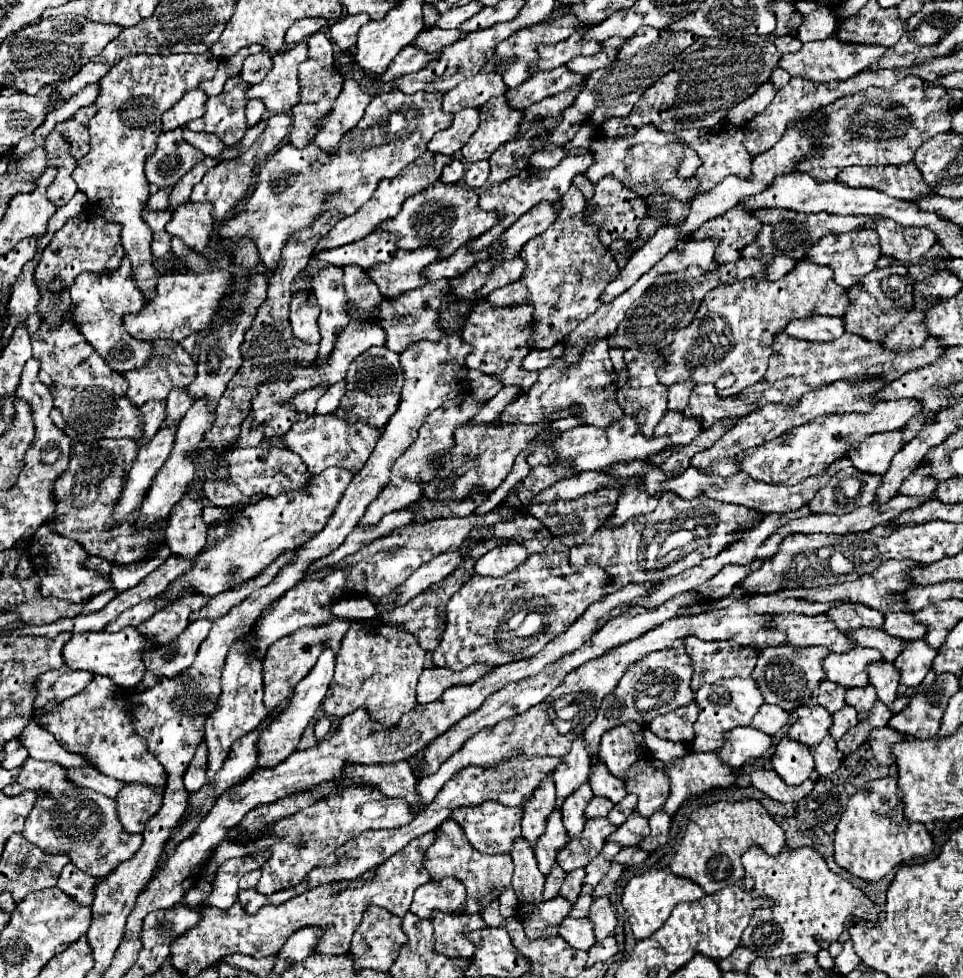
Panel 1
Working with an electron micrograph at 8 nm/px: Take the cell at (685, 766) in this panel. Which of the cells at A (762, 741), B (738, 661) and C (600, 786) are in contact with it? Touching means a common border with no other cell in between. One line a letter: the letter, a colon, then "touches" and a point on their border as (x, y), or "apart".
A: touches (724, 761)
B: apart
C: apart

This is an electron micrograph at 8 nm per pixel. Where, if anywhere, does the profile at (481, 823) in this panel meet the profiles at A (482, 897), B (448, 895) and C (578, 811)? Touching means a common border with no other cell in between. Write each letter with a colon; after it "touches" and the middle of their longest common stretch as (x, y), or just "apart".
A: touches (471, 843)
B: apart
C: apart

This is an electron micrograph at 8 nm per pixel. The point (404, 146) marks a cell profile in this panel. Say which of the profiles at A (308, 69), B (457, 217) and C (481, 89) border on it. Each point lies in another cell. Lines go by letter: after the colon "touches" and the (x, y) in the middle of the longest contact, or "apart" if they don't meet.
A: touches (299, 147)
B: apart
C: touches (442, 108)

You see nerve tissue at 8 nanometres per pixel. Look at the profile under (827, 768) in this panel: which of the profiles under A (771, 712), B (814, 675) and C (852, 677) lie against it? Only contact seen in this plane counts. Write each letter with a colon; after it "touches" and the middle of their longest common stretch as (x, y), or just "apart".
A: apart
B: apart
C: apart

